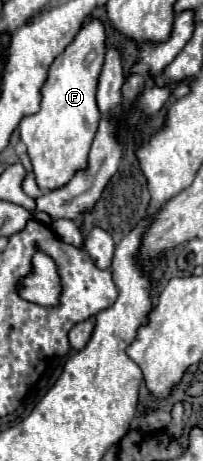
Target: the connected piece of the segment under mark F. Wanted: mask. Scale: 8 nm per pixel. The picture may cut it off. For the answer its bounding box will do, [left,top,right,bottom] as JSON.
[19,19,105,189]

